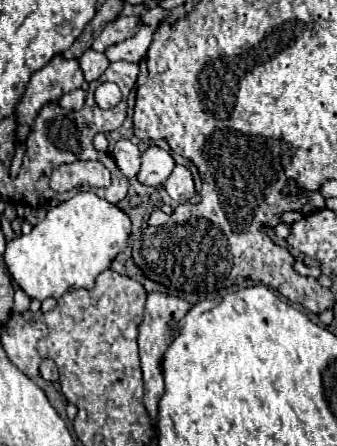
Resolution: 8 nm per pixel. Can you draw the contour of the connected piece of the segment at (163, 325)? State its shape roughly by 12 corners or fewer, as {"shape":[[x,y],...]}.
{"shape":[[150,293],[138,327],[142,401],[156,421],[164,395],[160,359],[188,301]]}

